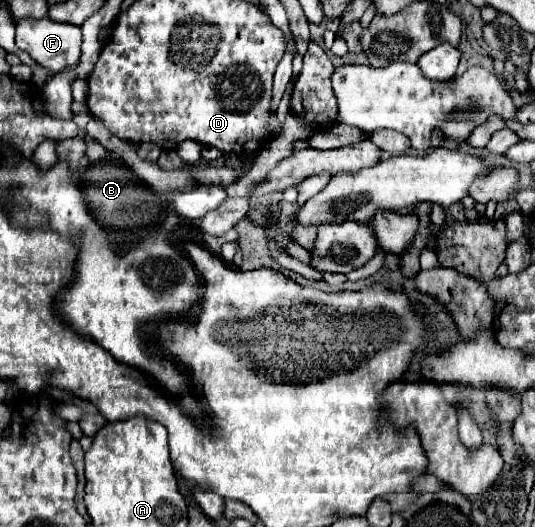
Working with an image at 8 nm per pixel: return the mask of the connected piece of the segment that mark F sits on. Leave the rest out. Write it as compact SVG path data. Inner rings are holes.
M48 17L42 19L18 19L16 23L16 47L26 51L34 61L48 67L52 73L62 71L64 67L74 65L80 59L80 45L82 45L82 27L72 23L58 23Z

